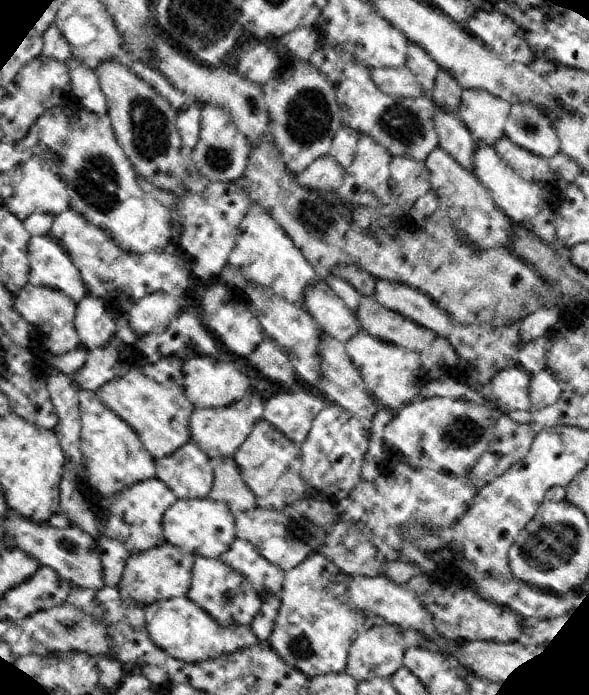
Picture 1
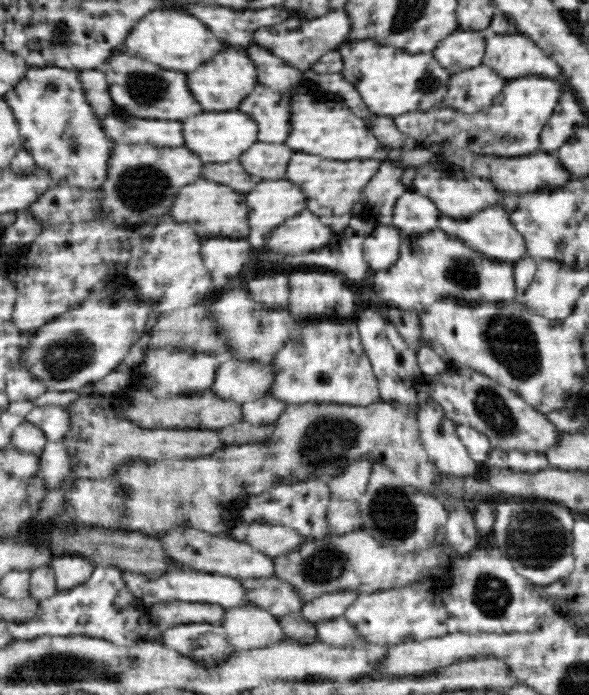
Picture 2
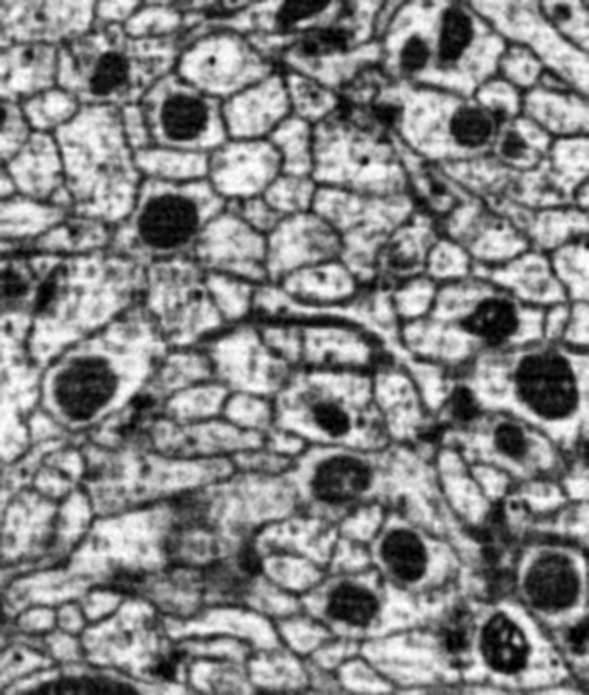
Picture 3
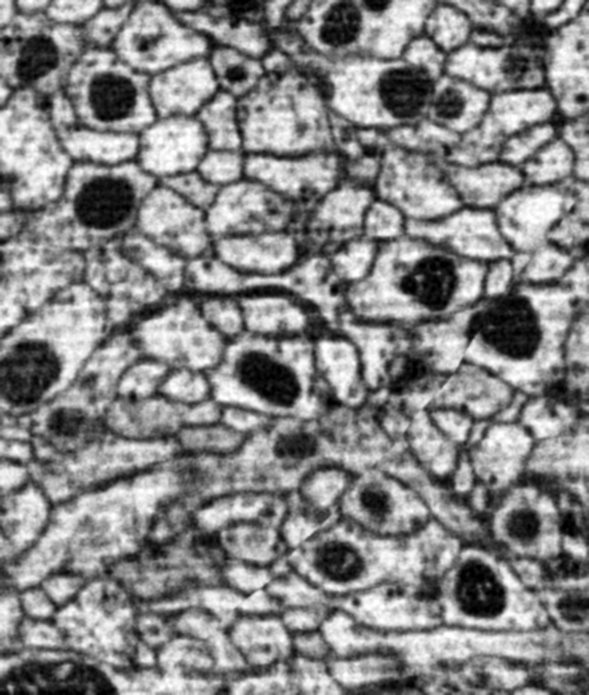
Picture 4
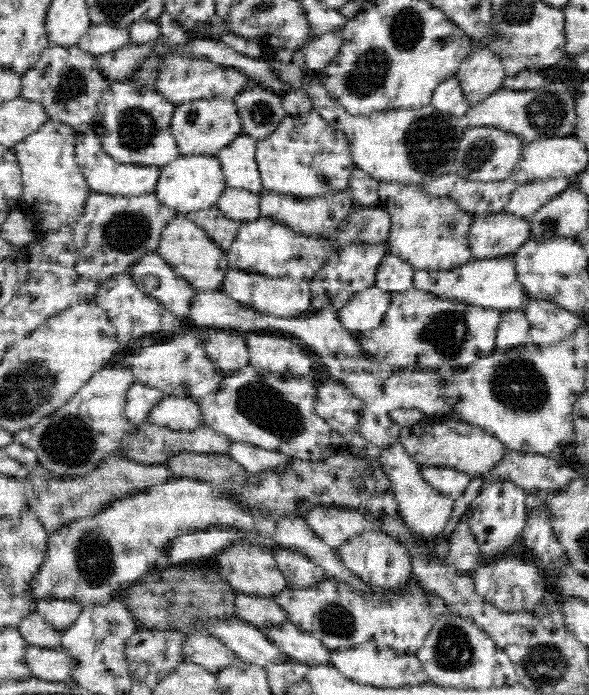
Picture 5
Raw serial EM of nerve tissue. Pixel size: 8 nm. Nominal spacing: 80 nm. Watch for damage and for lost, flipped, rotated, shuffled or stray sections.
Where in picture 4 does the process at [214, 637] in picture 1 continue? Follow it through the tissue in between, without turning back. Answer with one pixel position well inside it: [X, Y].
[153, 40]

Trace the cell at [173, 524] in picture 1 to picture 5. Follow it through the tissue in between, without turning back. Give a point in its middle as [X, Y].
[195, 182]

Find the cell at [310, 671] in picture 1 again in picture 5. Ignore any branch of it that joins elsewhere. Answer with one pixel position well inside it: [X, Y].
[55, 190]

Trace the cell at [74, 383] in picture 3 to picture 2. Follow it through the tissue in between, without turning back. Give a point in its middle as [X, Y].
[78, 347]

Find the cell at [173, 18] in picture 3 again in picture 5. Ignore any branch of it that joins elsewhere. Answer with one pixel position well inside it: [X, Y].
[100, 39]

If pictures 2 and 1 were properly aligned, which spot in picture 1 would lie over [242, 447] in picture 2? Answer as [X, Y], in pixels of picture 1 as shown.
[375, 268]

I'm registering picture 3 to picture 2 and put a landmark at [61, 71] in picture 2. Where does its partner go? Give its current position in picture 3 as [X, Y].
[111, 104]

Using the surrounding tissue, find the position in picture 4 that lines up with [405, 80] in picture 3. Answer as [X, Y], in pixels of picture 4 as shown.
[333, 43]

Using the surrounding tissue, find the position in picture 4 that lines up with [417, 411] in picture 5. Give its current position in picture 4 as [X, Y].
[403, 365]

